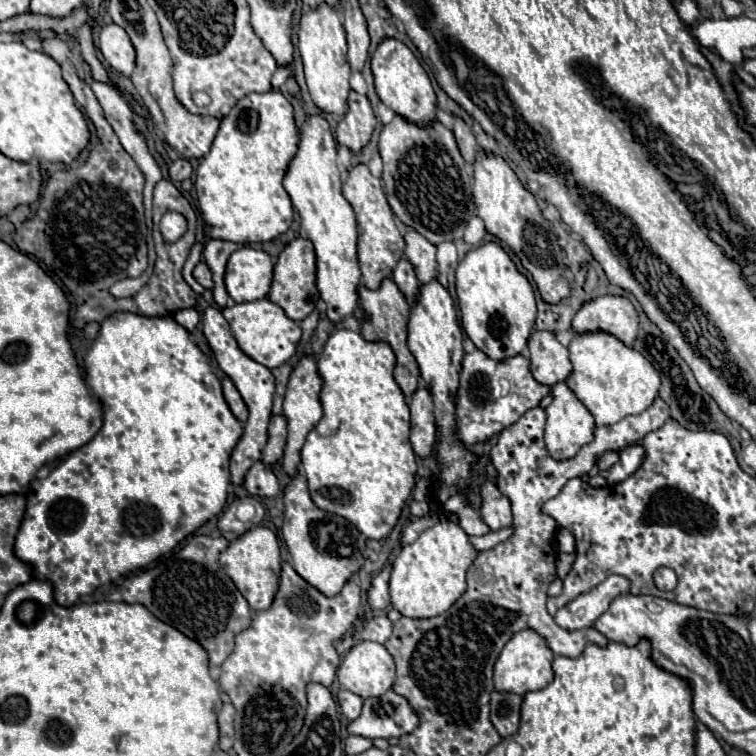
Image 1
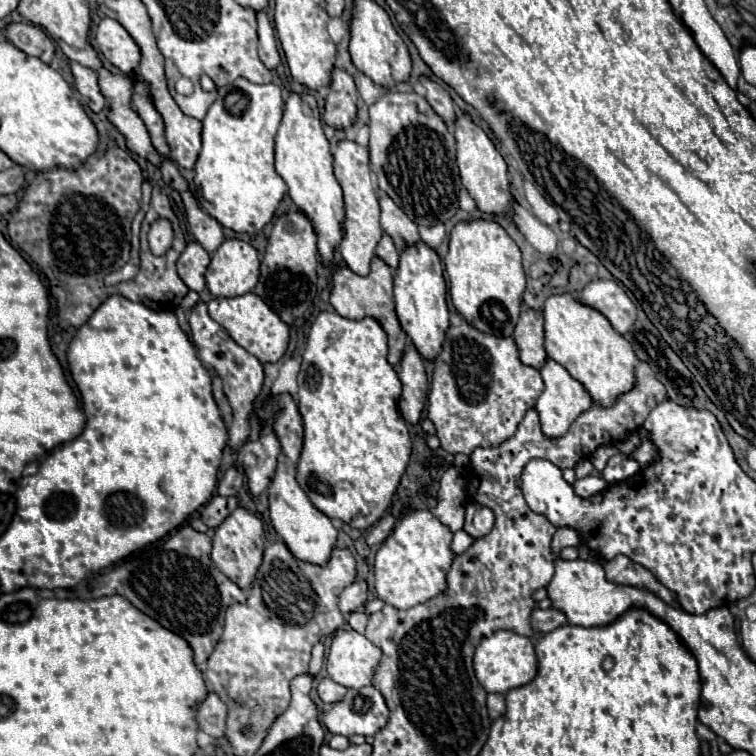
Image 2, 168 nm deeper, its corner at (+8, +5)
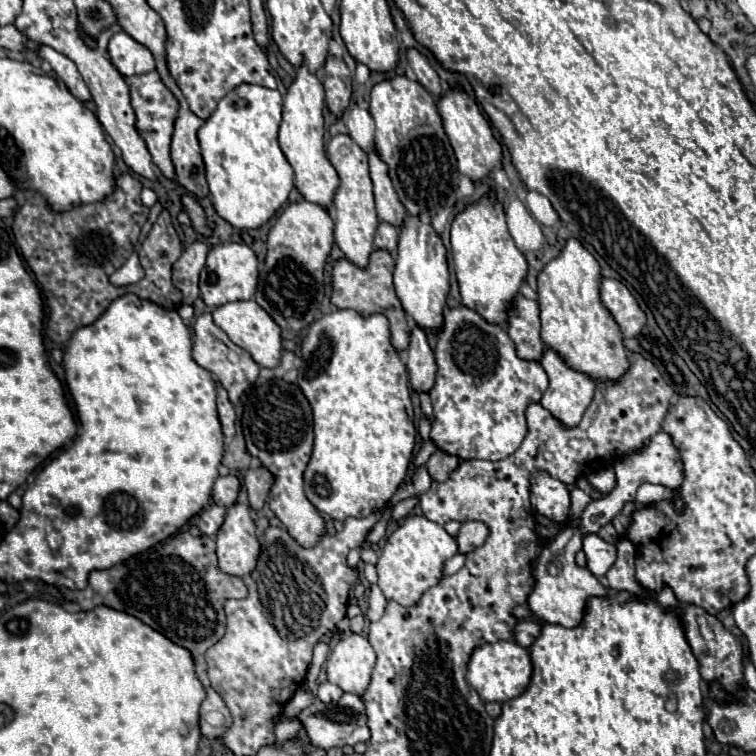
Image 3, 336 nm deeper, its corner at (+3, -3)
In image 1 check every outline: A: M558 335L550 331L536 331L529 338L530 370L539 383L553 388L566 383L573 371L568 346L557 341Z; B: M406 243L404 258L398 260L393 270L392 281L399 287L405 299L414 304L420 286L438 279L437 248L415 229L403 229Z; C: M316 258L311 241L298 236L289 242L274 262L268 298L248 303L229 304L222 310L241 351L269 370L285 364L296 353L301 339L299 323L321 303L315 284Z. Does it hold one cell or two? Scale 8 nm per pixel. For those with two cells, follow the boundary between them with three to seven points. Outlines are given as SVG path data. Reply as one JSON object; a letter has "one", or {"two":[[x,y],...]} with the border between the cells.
{"A":"one","B":{"two":[[404,258],[412,266],[416,278],[421,284]]},"C":{"two":[[268,299],[272,300],[298,323]]}}

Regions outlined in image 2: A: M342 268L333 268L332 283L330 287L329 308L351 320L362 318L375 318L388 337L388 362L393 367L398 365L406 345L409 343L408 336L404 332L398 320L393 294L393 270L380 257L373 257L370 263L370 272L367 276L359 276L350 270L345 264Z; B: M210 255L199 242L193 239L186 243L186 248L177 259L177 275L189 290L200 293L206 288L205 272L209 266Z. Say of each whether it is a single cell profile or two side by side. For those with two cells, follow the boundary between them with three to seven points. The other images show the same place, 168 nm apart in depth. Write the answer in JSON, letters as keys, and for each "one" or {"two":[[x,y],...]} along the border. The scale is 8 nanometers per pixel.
{"A":"one","B":"one"}

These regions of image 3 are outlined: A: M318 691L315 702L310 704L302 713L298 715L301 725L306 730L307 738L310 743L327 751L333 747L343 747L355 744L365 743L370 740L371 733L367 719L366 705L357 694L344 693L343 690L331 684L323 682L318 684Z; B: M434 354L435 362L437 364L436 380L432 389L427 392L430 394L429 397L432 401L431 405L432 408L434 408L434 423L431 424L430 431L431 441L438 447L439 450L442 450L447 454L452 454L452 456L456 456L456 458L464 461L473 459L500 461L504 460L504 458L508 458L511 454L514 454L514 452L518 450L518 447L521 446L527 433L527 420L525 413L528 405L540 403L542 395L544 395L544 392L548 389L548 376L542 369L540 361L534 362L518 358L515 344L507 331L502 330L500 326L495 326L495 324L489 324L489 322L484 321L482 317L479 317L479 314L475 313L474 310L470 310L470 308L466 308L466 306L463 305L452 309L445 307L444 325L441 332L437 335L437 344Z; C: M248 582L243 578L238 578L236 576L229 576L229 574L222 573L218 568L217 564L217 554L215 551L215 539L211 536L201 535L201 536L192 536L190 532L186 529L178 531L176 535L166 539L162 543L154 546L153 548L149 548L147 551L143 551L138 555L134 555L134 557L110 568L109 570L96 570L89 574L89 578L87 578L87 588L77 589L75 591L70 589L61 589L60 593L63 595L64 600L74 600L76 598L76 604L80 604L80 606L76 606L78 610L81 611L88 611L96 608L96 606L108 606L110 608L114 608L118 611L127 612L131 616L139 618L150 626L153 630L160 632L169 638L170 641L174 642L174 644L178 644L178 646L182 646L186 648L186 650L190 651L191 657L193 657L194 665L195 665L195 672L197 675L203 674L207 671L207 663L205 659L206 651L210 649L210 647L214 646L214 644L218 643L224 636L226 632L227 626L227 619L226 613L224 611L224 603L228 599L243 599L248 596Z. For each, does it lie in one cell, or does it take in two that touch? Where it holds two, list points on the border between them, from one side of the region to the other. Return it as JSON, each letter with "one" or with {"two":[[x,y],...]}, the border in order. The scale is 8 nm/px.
{"A":{"two":[[344,693],[334,703],[322,702],[316,698]]},"B":"one","C":"one"}

